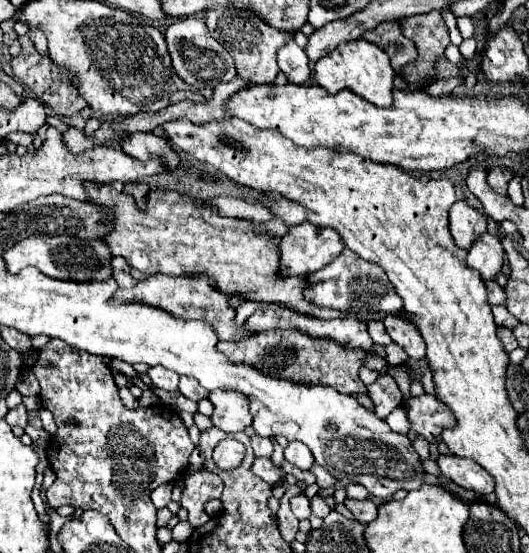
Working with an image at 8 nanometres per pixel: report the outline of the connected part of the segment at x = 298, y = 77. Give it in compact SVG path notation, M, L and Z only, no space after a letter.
M295 41L277 51L277 63L285 77L295 85L305 85L311 79L311 61Z

